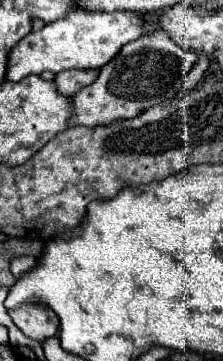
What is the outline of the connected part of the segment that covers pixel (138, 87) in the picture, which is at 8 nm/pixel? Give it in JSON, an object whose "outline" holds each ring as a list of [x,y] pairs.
{"outline":[[[155,31],[127,43],[117,57],[113,57],[113,63],[107,63],[101,69],[95,83],[73,95],[75,117],[71,125],[95,127],[101,123],[111,123],[113,119],[137,117],[141,111],[175,97],[181,91],[183,77],[189,73],[195,61],[197,53],[183,49],[165,31]]]}

